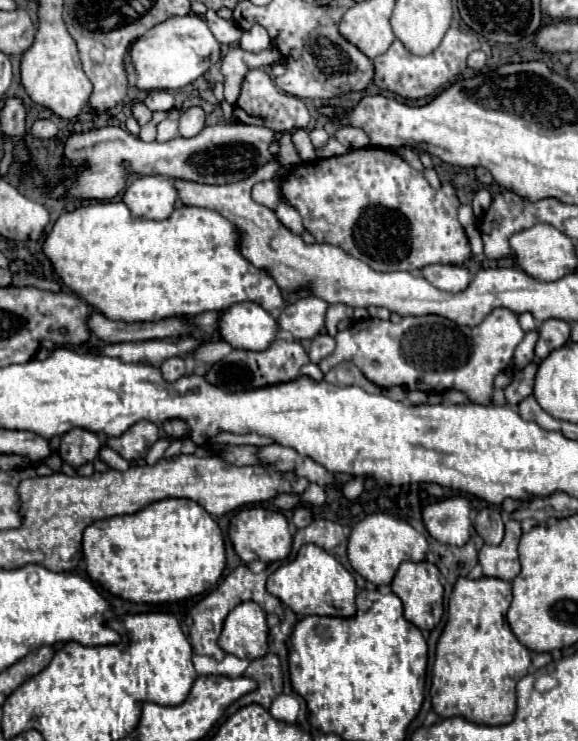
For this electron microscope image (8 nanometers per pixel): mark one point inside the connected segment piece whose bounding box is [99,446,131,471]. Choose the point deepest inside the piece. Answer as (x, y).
(113, 460)

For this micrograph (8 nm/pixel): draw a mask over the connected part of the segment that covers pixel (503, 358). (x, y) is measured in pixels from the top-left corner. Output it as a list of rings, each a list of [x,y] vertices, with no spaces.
[[[494,309],[490,311],[484,321],[476,327],[460,327],[450,319],[438,315],[424,315],[424,317],[404,317],[398,325],[382,319],[362,319],[354,321],[348,329],[338,331],[336,335],[336,349],[330,357],[326,357],[318,367],[328,373],[342,361],[354,363],[368,381],[374,385],[388,389],[394,385],[402,385],[410,391],[426,391],[426,393],[444,393],[448,389],[462,391],[470,397],[472,403],[488,405],[494,393],[494,377],[504,371],[514,357],[514,349],[524,339],[524,331],[520,327],[518,315],[510,309]]]

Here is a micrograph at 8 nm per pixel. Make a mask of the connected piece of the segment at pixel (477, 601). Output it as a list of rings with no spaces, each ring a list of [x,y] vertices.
[[[460,577],[454,583],[448,621],[436,645],[432,669],[432,709],[438,717],[464,717],[480,725],[506,725],[516,713],[516,683],[528,675],[530,651],[514,637],[506,623],[512,585],[496,579]]]

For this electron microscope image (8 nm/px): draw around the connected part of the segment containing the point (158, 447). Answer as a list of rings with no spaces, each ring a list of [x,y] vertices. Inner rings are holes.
[[[167,438],[159,439],[150,449],[148,449],[148,453],[145,457],[145,462],[148,465],[156,464],[162,457],[164,457],[164,453],[166,449],[171,444],[172,440]]]

